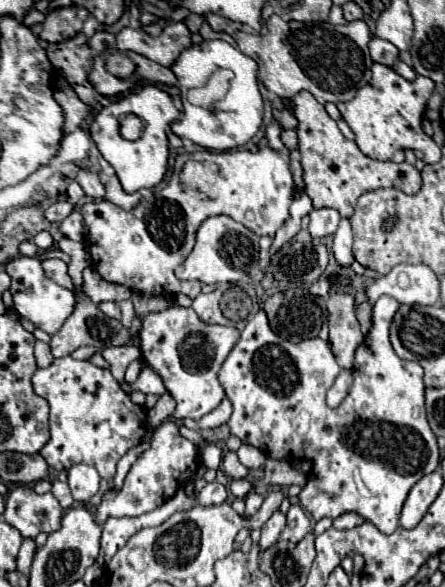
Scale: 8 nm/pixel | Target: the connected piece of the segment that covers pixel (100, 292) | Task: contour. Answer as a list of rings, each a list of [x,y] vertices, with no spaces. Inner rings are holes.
[[[92,268],[84,270],[84,292],[94,300],[94,304],[100,304],[106,300],[122,302],[132,296],[132,292],[126,286],[118,286],[118,284],[110,284],[102,280],[98,272],[94,272]]]

